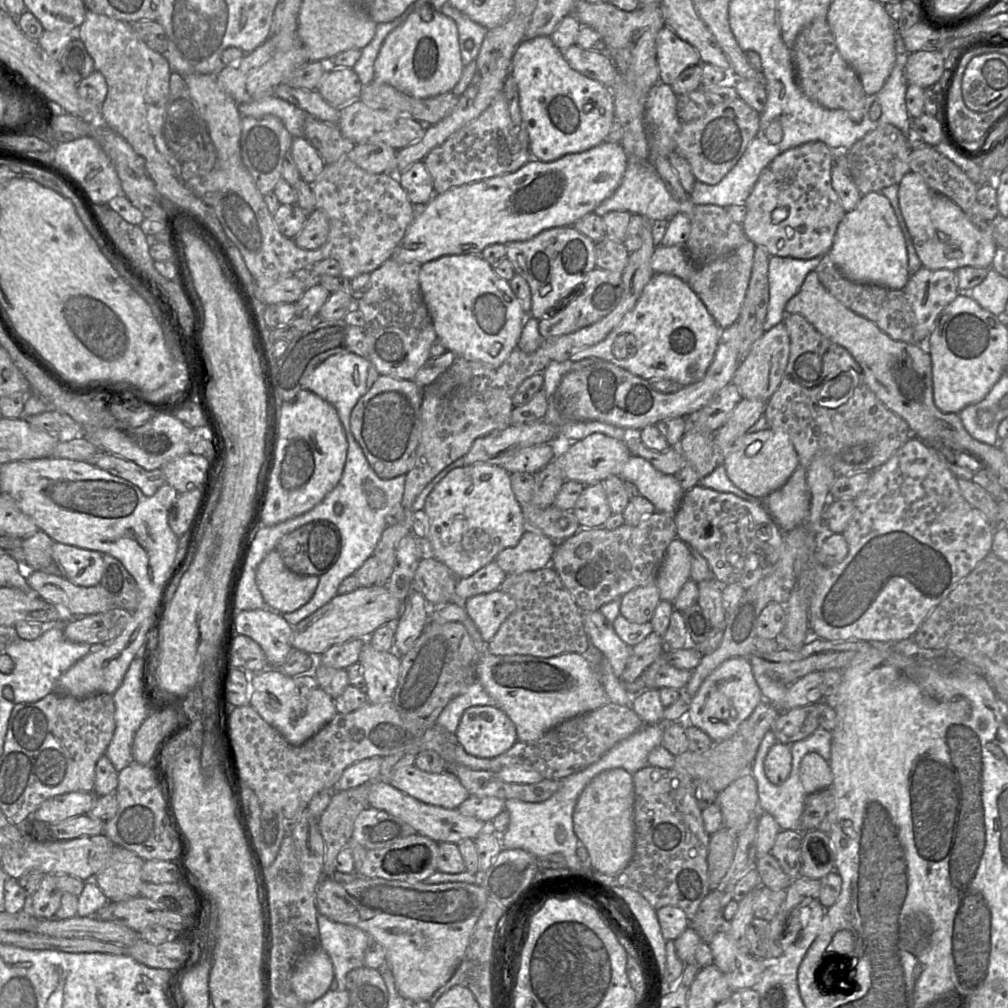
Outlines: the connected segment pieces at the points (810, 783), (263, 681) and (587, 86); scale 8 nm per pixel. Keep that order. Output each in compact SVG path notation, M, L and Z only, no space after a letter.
M814 751L807 753L801 760L799 774L807 795L826 789L833 783L829 763Z
M267 668L251 676L252 695L250 705L272 727L274 727L292 746L301 746L328 724L338 713L335 700L318 684L313 676L298 675L295 677L283 674L279 669Z
M550 37L524 39L514 53L511 75L518 87L521 117L528 132L529 150L534 159L554 161L566 154L586 151L606 140L615 119L611 90L572 69Z

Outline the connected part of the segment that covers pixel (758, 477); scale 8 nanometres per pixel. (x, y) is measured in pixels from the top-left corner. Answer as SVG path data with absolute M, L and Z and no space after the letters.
M768 427L745 433L726 450L722 461L731 482L746 494L764 498L781 488L799 466L797 452L787 433Z

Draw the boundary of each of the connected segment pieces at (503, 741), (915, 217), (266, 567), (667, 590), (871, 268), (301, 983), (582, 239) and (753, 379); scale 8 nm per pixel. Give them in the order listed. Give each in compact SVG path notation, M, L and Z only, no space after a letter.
M493 706L466 709L455 735L468 754L486 759L506 752L518 740L514 723L500 708Z
M916 172L906 173L898 186L899 207L923 268L956 271L965 266L991 267L997 250L992 224L978 227L958 205L933 191Z
M276 549L270 551L256 570L256 583L267 608L280 614L293 612L305 605L314 595L319 576L299 575L289 570Z
M679 537L669 544L662 565L656 577L660 599L673 601L682 586L690 579L691 548Z
M881 192L862 195L857 205L843 216L827 253L849 280L903 290L909 277L906 242L888 198Z
M318 944L296 961L291 985L300 1000L310 1004L321 998L331 986L334 970L331 958Z
M574 226L554 227L529 240L508 243L505 257L513 264L515 274L527 281L532 295L529 315L540 320L548 308L563 307L596 268L596 244Z
M780 322L754 342L741 360L733 376L734 383L743 398L767 402L779 387L790 353L790 338L784 322Z

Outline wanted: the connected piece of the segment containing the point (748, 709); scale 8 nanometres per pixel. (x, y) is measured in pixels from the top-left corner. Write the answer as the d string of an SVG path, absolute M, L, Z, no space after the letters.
M735 656L720 664L702 683L692 697L685 721L709 735L714 742L730 738L739 731L741 723L746 720L757 705L764 699L755 680L752 666L747 657Z

